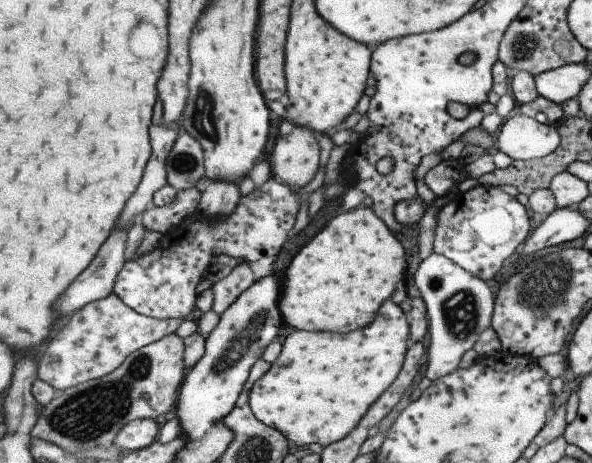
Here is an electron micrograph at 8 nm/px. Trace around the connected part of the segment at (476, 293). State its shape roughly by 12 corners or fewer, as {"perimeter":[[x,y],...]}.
{"perimeter":[[433,252],[414,280],[428,308],[431,381],[490,326],[480,277]]}

